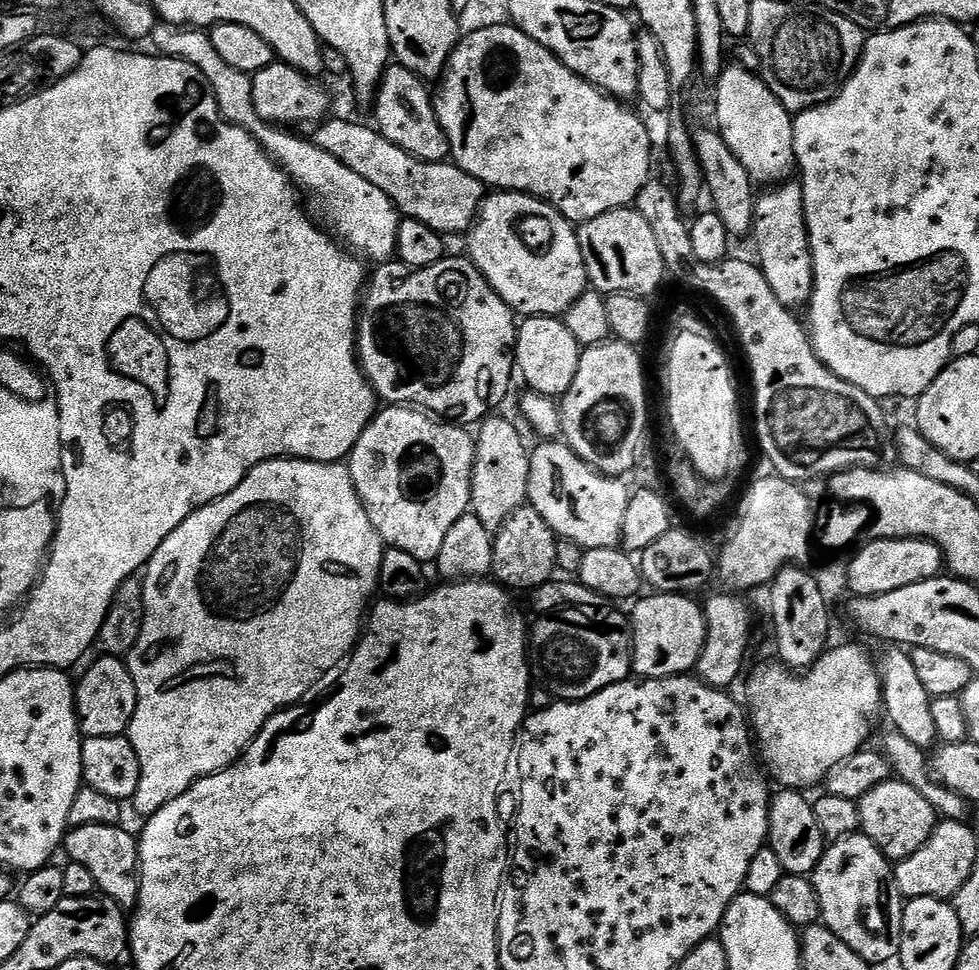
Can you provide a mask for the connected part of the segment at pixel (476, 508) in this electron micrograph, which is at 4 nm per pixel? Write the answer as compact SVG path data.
M500 414L485 419L475 433L476 461L472 471L472 506L471 515L486 526L486 530L495 533L508 521L510 514L528 504L528 487L530 486L529 445L524 445L520 432Z

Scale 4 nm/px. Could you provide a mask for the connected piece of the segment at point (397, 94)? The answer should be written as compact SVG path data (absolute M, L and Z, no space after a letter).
M395 62L389 63L375 97L375 123L380 135L394 142L394 146L406 150L406 154L431 164L438 164L447 161L450 153L448 139L436 117L433 93L428 93L428 88L429 85L410 70Z

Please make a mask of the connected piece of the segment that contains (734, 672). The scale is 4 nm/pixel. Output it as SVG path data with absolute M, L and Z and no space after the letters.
M719 594L703 605L706 622L706 642L694 672L704 683L721 690L731 689L731 684L744 668L744 655L748 652L748 639L752 636L752 612L743 595Z

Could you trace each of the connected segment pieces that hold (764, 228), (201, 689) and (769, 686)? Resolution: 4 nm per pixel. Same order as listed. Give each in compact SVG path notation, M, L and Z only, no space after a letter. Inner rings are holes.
M781 182L756 197L756 218L751 235L756 236L756 252L760 255L758 267L764 271L774 298L790 310L809 303L814 290L814 266L808 241L808 227L804 217L804 185L800 182Z
M295 458L267 460L254 466L254 470L250 470L250 474L246 474L244 481L234 490L230 490L230 494L197 508L190 514L190 518L186 518L186 522L182 522L182 526L178 526L178 530L174 530L174 534L170 534L170 538L162 542L162 546L158 546L142 576L144 582L142 634L126 657L136 691L134 718L126 735L134 746L134 754L138 754L140 767L138 790L132 796L130 804L131 807L136 807L140 818L150 817L158 810L162 810L162 806L174 802L174 798L190 790L190 786L198 782L201 776L214 774L217 770L228 768L239 760L244 749L252 743L252 739L264 729L265 721L275 712L303 701L309 695L307 692L336 663L339 665L351 653L362 635L360 619L363 616L365 619L366 605L373 599L372 591L375 593L380 583L380 567L385 547L384 540L378 534L378 530L374 530L358 498L354 478L347 463L327 464Z
M856 644L829 647L821 660L803 674L773 662L754 669L748 680L746 708L750 713L750 728L758 745L758 756L767 775L773 781L776 779L784 790L809 790L815 784L823 785L834 766L846 762L846 758L867 745L864 743L868 740L872 726L868 720L881 715L883 707L884 685L877 661L874 656L872 660L866 649Z

